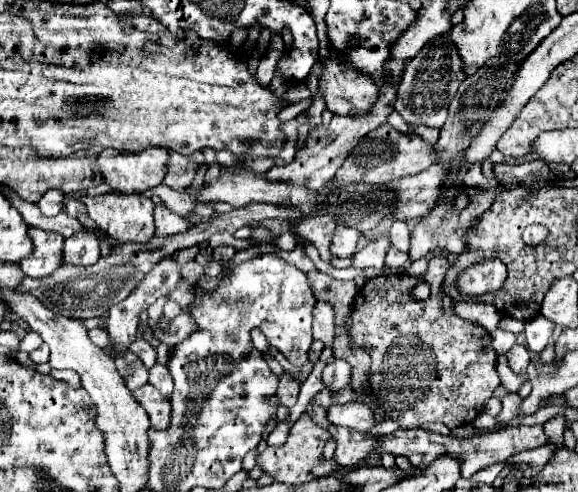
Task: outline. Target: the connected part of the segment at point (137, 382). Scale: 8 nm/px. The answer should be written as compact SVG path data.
M135 362L131 366L131 374L129 376L123 376L125 384L131 388L131 390L137 390L139 386L147 384L147 376L145 376L145 366L141 362Z

